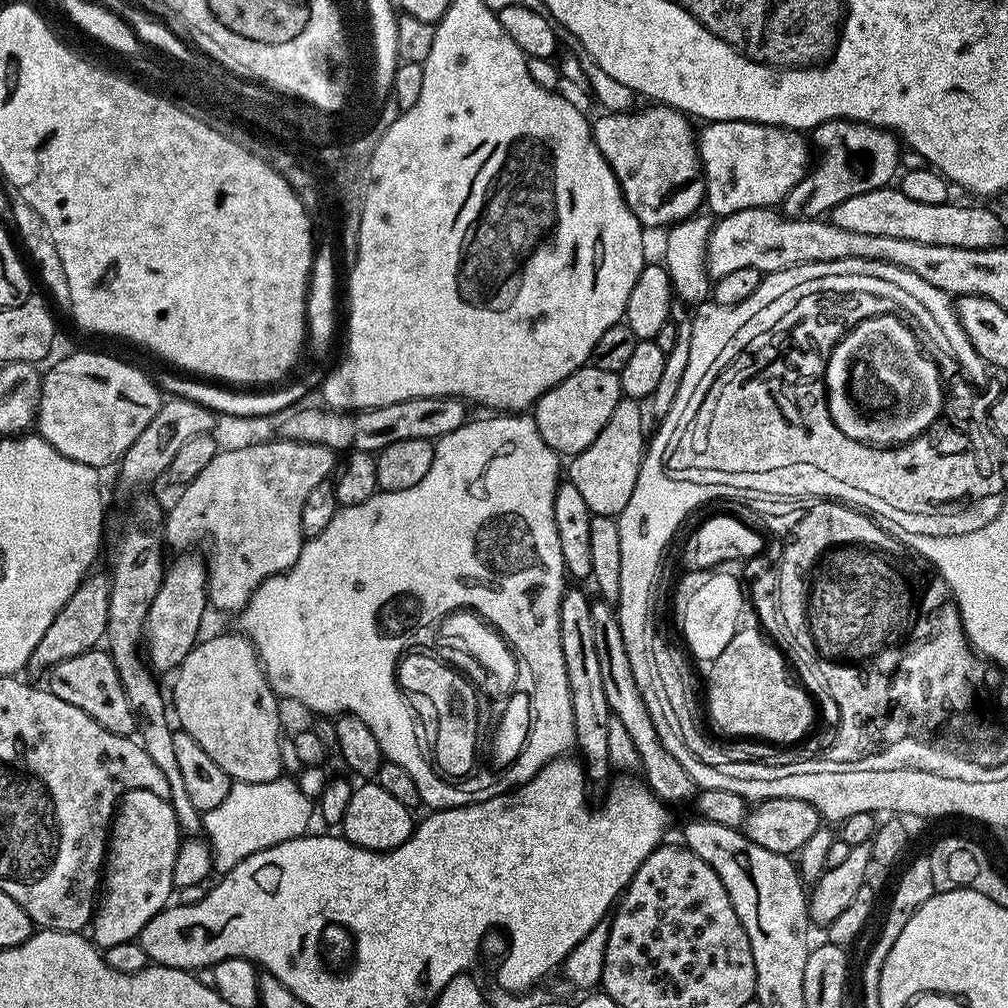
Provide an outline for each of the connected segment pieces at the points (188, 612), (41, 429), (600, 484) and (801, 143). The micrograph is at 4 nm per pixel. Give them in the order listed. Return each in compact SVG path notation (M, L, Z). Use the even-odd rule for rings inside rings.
M184 550L176 561L169 563L164 570L162 586L150 604L150 614L144 627L143 647L146 649L146 660L153 672L163 674L175 673L180 663L196 647L201 635L200 623L204 620L204 611L209 611L208 598L208 562L199 551Z
M72 352L65 360L58 361L49 372L43 373L34 428L46 443L58 450L58 454L104 470L107 464L119 462L126 450L134 446L134 438L138 438L138 434L150 426L150 418L158 414L161 403L162 395L156 389L155 382L142 369L116 356L107 356L104 352Z
M621 398L618 406L614 406L614 411L611 412L606 426L602 426L602 434L598 434L598 438L594 438L594 442L590 442L590 446L586 446L586 450L582 450L576 456L571 457L569 464L572 465L569 468L567 465L567 483L573 484L580 491L586 506L590 506L593 516L619 517L620 512L626 510L626 502L632 500L634 486L638 482L638 474L640 473L640 467L644 461L644 453L646 451L644 412L640 408L643 408L641 401Z
M749 120L705 123L698 132L698 147L707 211L719 218L738 210L772 208L783 202L786 194L790 194L790 190L794 190L796 183L810 170L810 144L800 136L803 135L794 128Z

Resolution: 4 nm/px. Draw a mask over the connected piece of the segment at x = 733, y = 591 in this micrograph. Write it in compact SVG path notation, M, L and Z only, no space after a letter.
M737 561L721 563L717 569L690 568L676 584L672 606L674 624L690 648L693 656L702 664L715 660L739 629L740 612L744 606L744 596Z

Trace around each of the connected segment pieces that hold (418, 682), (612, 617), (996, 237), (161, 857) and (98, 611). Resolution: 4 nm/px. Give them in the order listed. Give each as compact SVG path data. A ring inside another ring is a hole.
M535 415L489 416L492 416L489 420L469 419L468 423L458 426L458 430L435 441L434 462L430 462L430 471L426 473L426 478L422 478L422 482L410 486L410 490L377 490L373 496L366 498L366 502L337 507L334 518L330 518L330 523L326 525L326 530L322 530L322 534L305 539L298 554L298 562L294 562L294 566L282 574L263 580L256 587L256 593L248 600L244 611L238 616L241 626L244 627L241 628L243 635L255 644L260 663L264 665L264 672L268 676L268 684L277 697L302 702L313 712L326 717L335 718L347 714L362 718L362 722L370 726L374 738L378 738L378 746L384 751L385 761L410 770L410 778L414 778L414 786L418 786L421 805L429 804L427 807L432 810L477 804L503 792L510 792L520 787L522 781L534 778L534 774L538 774L542 766L546 766L557 756L571 753L576 742L574 710L570 706L570 686L566 682L566 662L562 658L560 641L560 603L566 587L566 573L562 562L562 546L558 543L558 526L554 526L554 494L557 484L562 480L562 460L554 449L546 446L542 434L538 434ZM456 616L468 616L476 620L494 638L501 639L502 644L512 644L505 640L505 635L500 630L496 630L496 626L504 628L504 632L508 632L508 636L512 636L516 645L522 648L528 664L532 664L532 670L536 672L536 694L492 694L490 682L476 680L476 674L480 674L480 678L484 678L486 674L482 668L484 662L480 660L480 666L476 670L476 660L468 660L468 654L472 652L448 644L446 638L450 636L444 636L446 624ZM516 696L536 696L533 725L536 743L530 743L527 749L520 744L514 756L500 762L496 756L496 738L502 728L502 720L506 718L510 704Z
M608 602L593 603L590 618L594 622L594 643L606 702L615 720L626 726L626 732L634 742L634 750L638 750L640 755L638 768L639 771L644 771L643 783L647 784L657 796L667 798L669 801L680 800L683 796L695 797L698 792L695 782L690 778L690 774L686 774L686 770L682 770L682 762L678 762L678 758L674 758L674 754L670 754L670 750L662 746L662 738L658 738L658 730L654 730L652 715L650 710L646 710L646 702L638 690L634 670L630 670L630 654L626 654L626 642L622 642L622 621L617 609Z
M896 186L870 190L866 194L854 194L854 198L846 198L846 202L832 209L830 223L842 230L852 230L854 234L886 234L890 238L926 242L930 246L995 248L1001 243L1000 220L990 209L963 208L955 202L938 206L913 202Z
M130 790L112 818L106 859L102 869L102 891L90 921L90 939L101 950L130 943L174 896L172 875L182 833L172 801L150 794L150 790Z
M93 571L84 577L83 582L74 590L74 594L58 610L54 622L50 622L50 630L42 634L42 642L34 646L28 659L27 671L47 673L49 668L58 666L58 662L66 662L66 658L74 658L78 654L86 654L97 647L96 644L105 639L110 614L110 576L107 571Z

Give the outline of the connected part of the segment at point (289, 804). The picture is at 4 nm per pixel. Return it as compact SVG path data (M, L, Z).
M281 776L268 783L233 781L225 801L206 812L202 818L202 828L211 847L213 867L219 873L226 873L250 854L305 835L315 812L313 799L302 793L293 777Z

